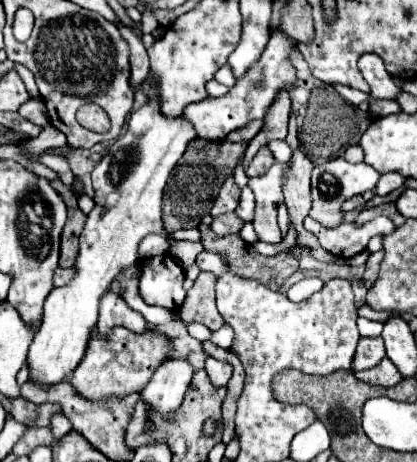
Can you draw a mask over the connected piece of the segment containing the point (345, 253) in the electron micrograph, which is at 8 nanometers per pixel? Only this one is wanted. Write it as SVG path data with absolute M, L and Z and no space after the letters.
M377 216L371 222L365 222L363 226L357 224L339 224L335 228L325 228L321 226L317 220L313 218L305 218L303 226L313 232L321 246L341 258L351 258L355 254L359 254L361 250L367 248L367 242L375 236L375 234L391 234L395 230L395 224L387 218L387 216Z

